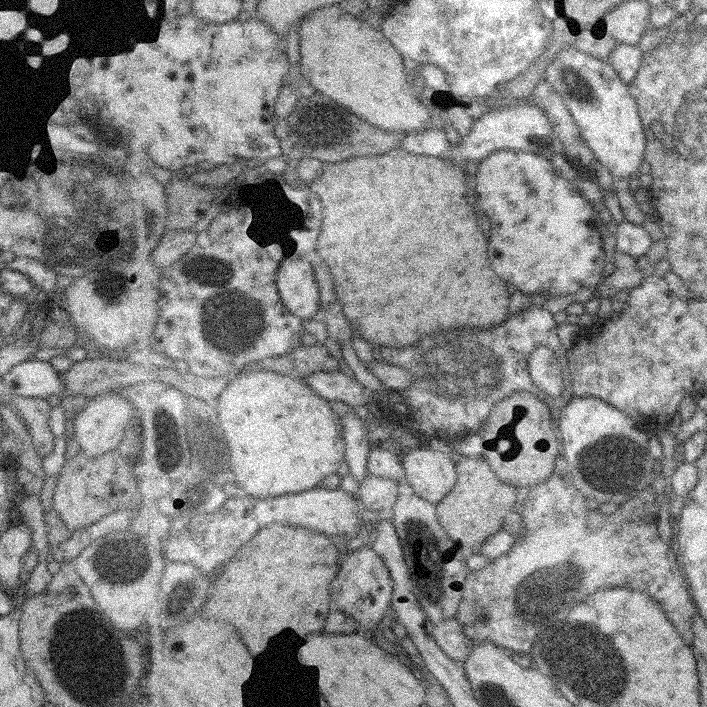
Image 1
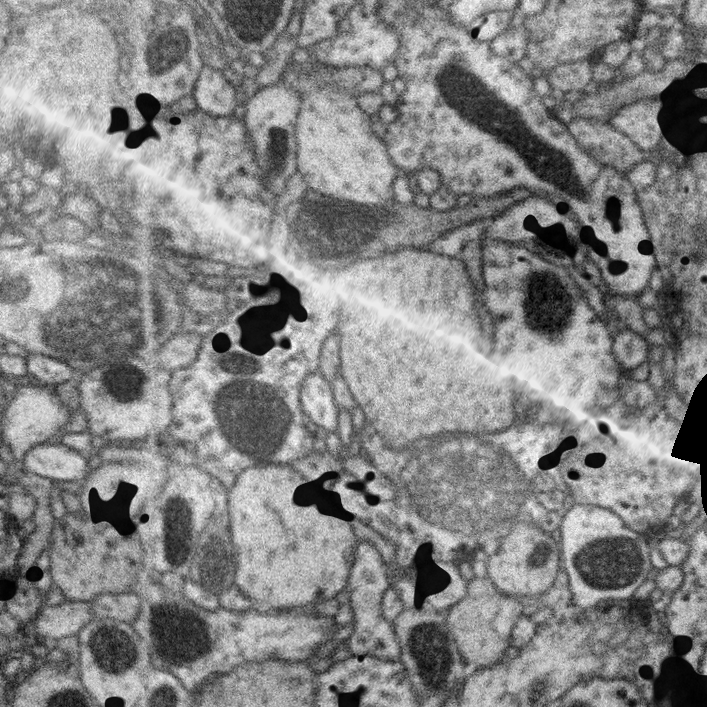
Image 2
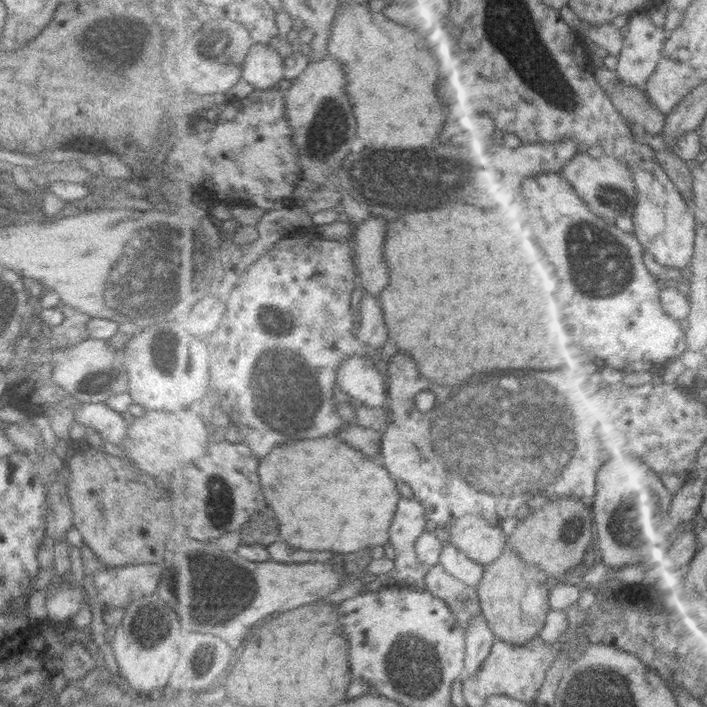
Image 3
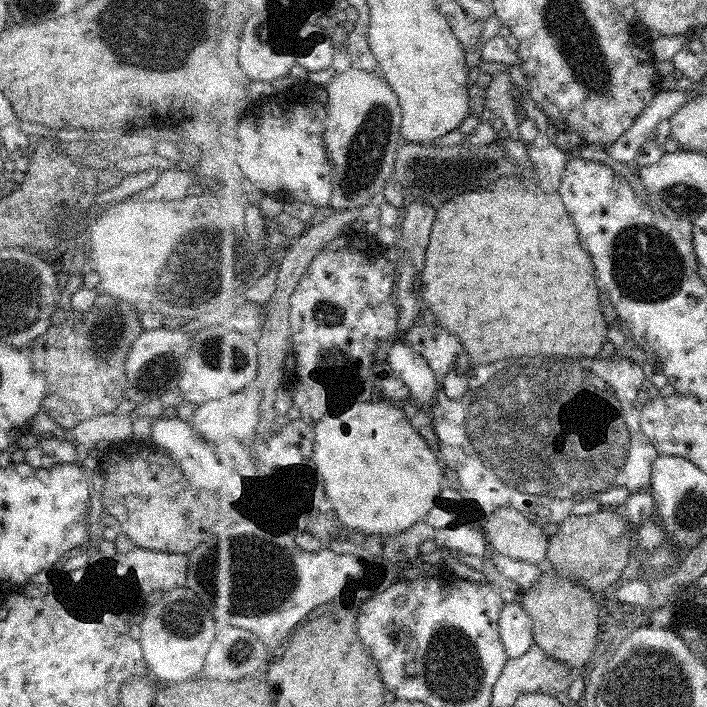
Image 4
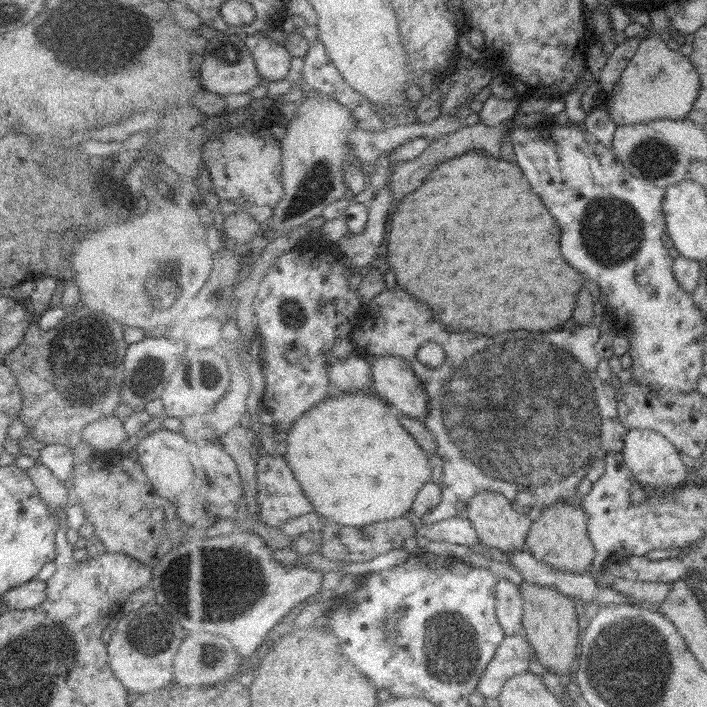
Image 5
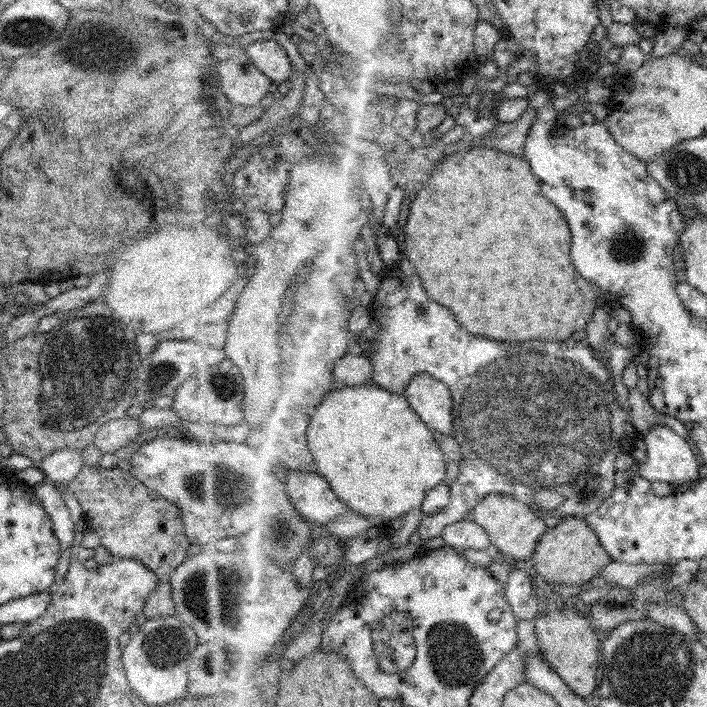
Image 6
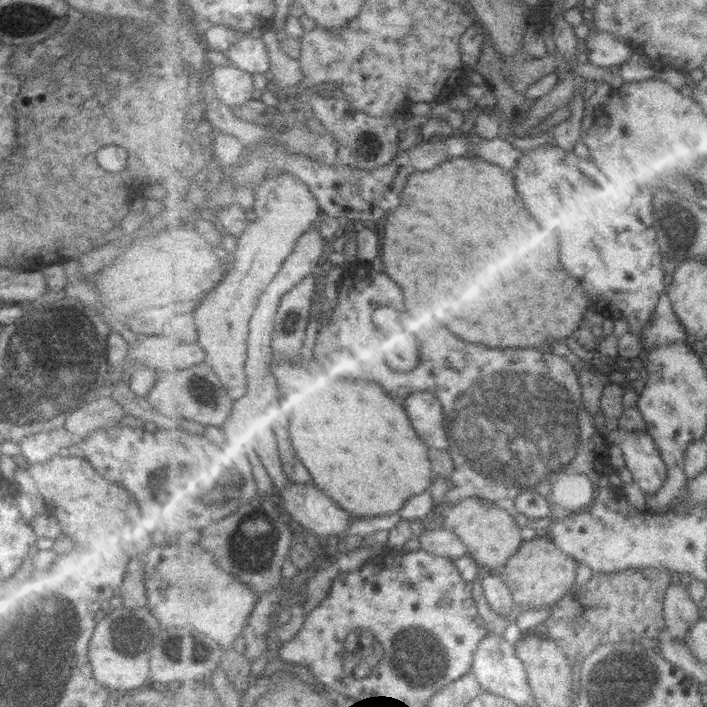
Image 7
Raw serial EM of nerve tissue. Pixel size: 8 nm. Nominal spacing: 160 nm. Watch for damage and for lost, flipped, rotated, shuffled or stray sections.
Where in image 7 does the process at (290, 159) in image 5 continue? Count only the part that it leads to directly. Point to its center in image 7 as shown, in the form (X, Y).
(286, 209)

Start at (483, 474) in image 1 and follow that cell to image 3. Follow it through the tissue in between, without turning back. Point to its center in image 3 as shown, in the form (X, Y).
(515, 598)

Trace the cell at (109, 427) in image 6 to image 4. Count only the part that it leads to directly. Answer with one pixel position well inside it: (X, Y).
(109, 428)

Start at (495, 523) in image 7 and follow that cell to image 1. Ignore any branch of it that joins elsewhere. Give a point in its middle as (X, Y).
(434, 474)

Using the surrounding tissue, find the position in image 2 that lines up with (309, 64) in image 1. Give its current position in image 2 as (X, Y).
(309, 167)

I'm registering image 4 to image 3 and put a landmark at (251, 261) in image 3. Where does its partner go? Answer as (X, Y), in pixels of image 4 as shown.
(297, 261)

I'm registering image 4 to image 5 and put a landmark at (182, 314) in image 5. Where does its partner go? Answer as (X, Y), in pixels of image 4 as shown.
(219, 301)

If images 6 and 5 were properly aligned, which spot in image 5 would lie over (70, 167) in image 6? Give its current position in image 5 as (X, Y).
(59, 159)

